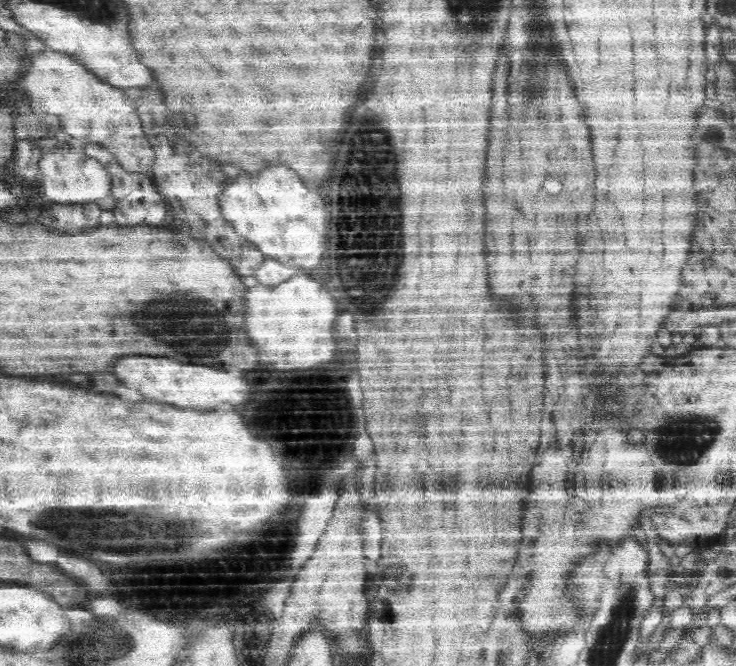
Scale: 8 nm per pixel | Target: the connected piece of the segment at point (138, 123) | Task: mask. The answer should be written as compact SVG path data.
M46 51L31 54L31 61L25 70L25 75L18 81L18 88L22 87L26 95L30 96L31 106L38 112L57 115L62 124L62 130L72 137L80 138L84 142L100 144L111 152L116 160L128 172L151 174L157 164L157 146L149 139L142 124L141 112L138 108L136 98L130 94L128 89L120 89L109 81L102 80L92 68L86 65L72 54L58 51Z

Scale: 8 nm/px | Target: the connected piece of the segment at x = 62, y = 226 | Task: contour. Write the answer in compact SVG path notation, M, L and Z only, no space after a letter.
M96 202L54 204L44 210L38 218L40 226L52 230L80 230L80 228L94 227L100 223L100 205Z

